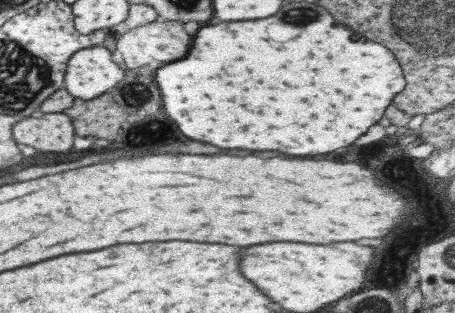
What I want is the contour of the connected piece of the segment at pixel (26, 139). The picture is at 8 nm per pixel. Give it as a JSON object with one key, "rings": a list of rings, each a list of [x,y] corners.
{"rings":[[[64,112],[35,114],[19,119],[11,128],[13,140],[33,146],[39,152],[65,152],[73,142],[73,126]]]}

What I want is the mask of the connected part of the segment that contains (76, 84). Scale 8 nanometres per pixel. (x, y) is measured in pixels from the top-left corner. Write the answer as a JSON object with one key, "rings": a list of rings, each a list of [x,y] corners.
{"rings":[[[90,46],[75,51],[66,62],[65,90],[73,97],[91,100],[109,91],[124,77],[105,47]]]}

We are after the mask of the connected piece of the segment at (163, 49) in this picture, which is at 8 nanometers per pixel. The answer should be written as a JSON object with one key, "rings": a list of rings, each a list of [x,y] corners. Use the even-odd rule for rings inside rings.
{"rings":[[[156,18],[154,21],[136,26],[134,29],[124,32],[116,39],[116,50],[121,55],[123,64],[127,69],[143,68],[151,62],[171,62],[183,58],[189,50],[191,38],[185,34],[183,23]]]}

